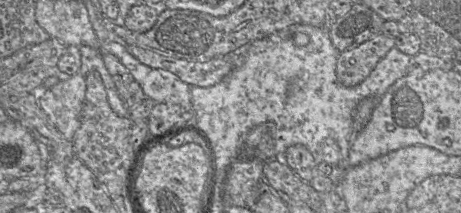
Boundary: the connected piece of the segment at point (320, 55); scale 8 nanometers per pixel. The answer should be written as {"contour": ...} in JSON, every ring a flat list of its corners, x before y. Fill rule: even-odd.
{"contour":[[293,23,290,26,288,26,285,30,280,31,278,33,275,33,273,35,270,35,268,37,256,40,251,43,250,49,247,53,247,56,243,63,234,68,232,72,226,76,221,82,209,86,209,87,199,87,199,86,189,86,187,83,183,82,180,78,178,78,175,74,163,70,163,69,155,69,152,67,149,67,143,63,141,63,135,56,133,56,127,49,126,46,118,43,118,42,109,42,109,43,101,43,100,45,100,50,99,49,94,49,89,46,78,46,80,48,80,53,81,53,81,68,79,71,79,74,86,76,92,71,97,71,104,83,104,86,108,89,115,89,115,83,108,72,102,58,102,54,108,53,116,56,121,63,129,70,129,72,132,74,134,77,135,81,137,81,140,86,142,87,145,95,147,98,152,99,155,102,169,102,173,104,177,104,180,107,183,108,184,111,193,111,196,116,196,126,199,127,209,138,212,148,213,148,213,153,216,161,216,167,217,167,217,177,216,177,216,186,219,186,221,184,225,177,226,173,229,169,229,167,238,159,242,159,242,142,246,136,246,134,252,130,254,127,266,123,266,122,273,122,276,126,276,133,275,133,275,142,276,142,276,156,277,158,282,158,282,156,285,154,286,150,293,146,293,145,303,145,308,150,314,155,316,158,316,155,320,155,322,160,328,164,330,164,332,167,337,167,337,165,332,165,328,159,326,158,325,154,325,148,328,148,328,144,330,144,328,141,324,141,326,138,332,138,340,147,341,150,341,167,343,160,345,159,346,155,346,142,349,142,352,144,353,139,354,139,354,110,357,107,357,105,365,98,368,97,381,97,386,93,386,91,400,78,404,77,408,73,408,65,411,59,411,56,406,55,402,53,400,50,398,50,396,47,392,48,384,58,382,58,374,70,370,73,370,75,359,85,353,86,353,87,346,87,342,85,336,74,336,69,337,69,337,61,340,56,340,52,337,50,337,48,333,45,330,35,329,35,329,26,328,27,316,27,308,24,296,24],[294,33,305,33,309,36,310,40,309,43,306,46,303,47,298,47,296,46,293,41,292,41,292,35]]}

